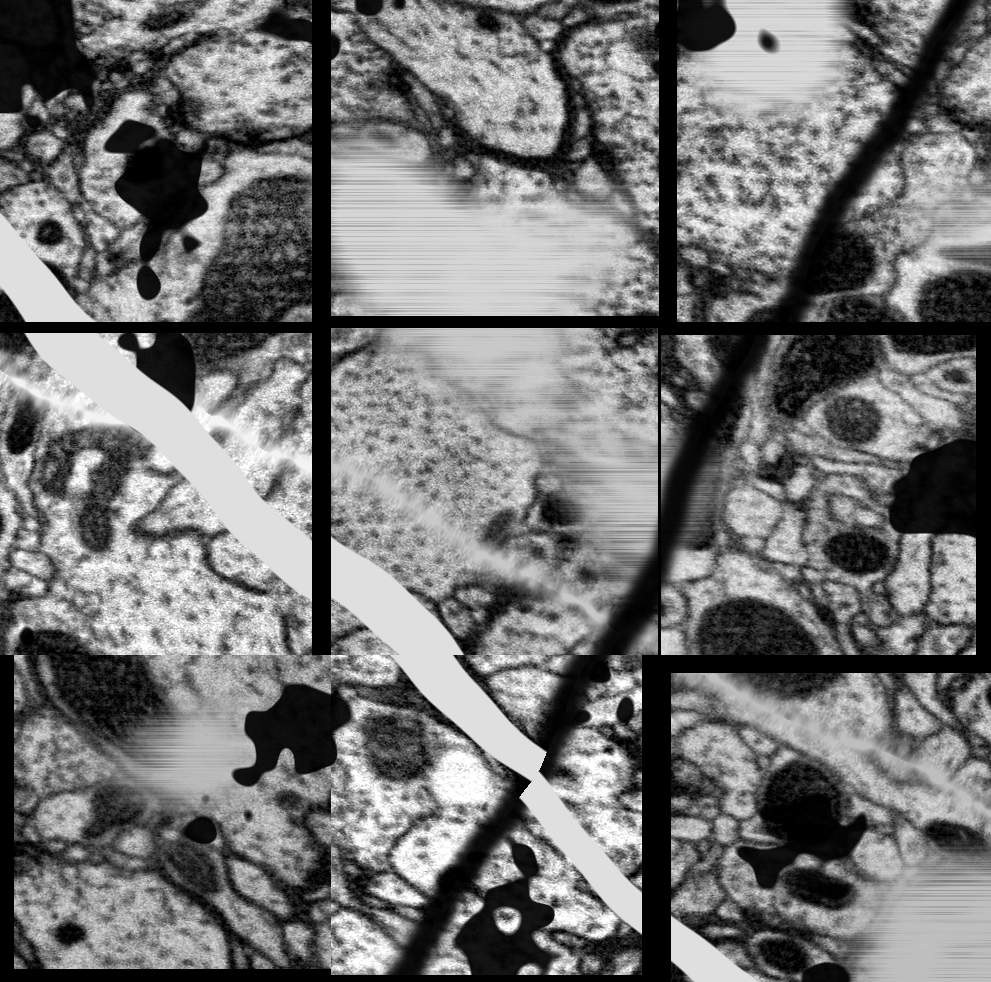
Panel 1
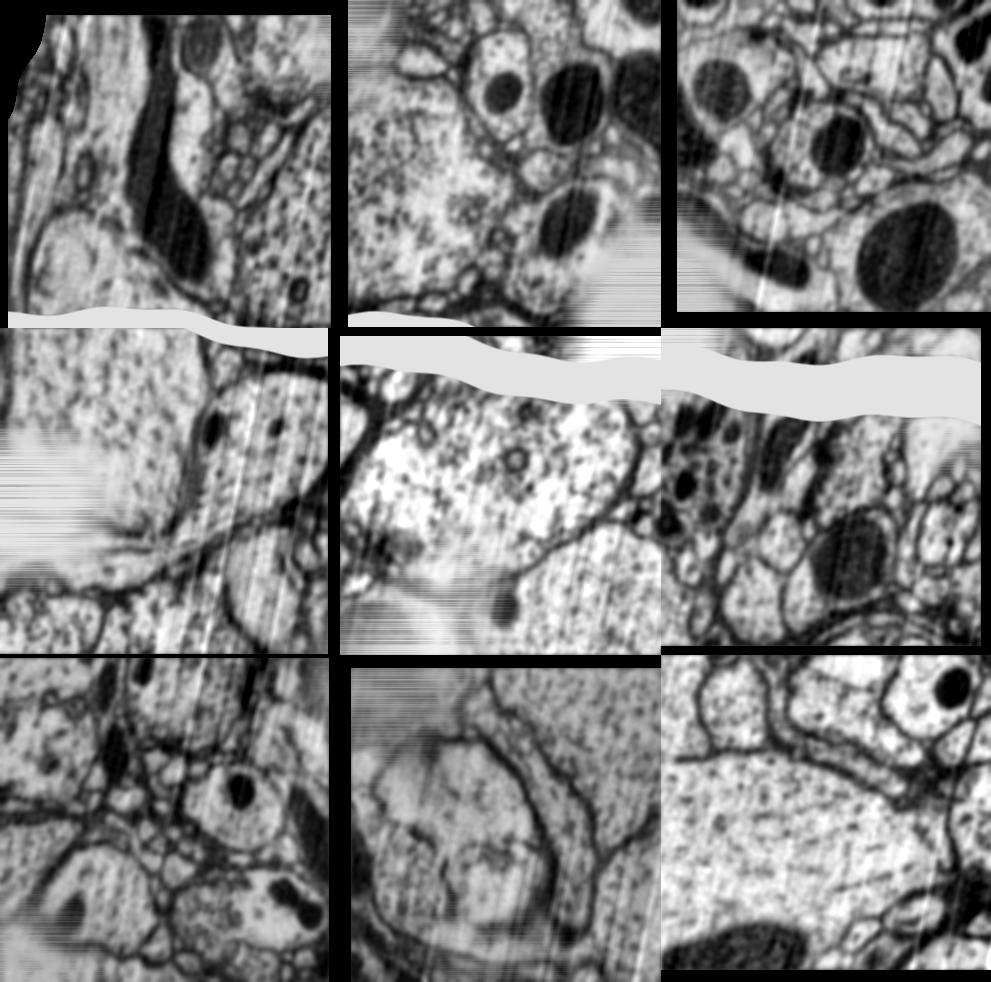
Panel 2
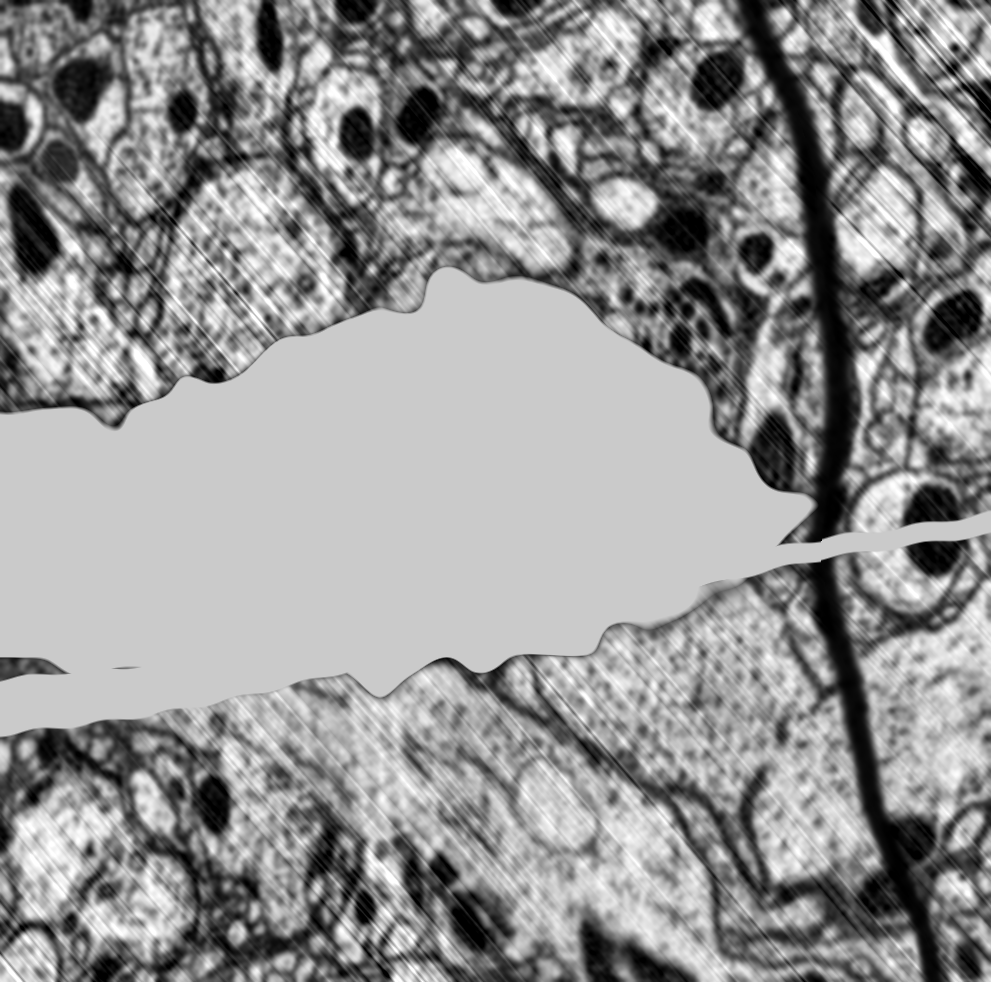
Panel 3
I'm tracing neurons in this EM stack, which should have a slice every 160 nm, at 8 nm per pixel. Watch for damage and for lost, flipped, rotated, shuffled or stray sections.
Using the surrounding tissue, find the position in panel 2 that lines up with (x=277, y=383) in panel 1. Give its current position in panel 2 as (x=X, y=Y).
(x=489, y=734)

